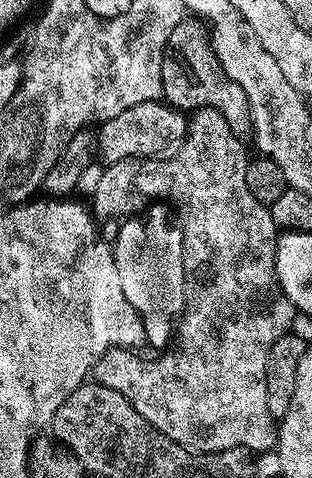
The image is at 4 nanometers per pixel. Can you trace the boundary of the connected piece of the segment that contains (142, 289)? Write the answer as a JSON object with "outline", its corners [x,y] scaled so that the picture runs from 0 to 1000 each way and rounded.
{"outline":[[[490,425],[474,433],[478,441],[471,437],[458,448],[417,452],[385,469],[375,500],[362,504],[365,542],[385,567],[385,588],[394,590],[397,619],[407,621],[429,653],[442,653],[455,665],[446,665],[446,672],[462,709],[468,705],[484,724],[519,732],[545,720],[561,678],[593,642],[590,485],[558,456],[551,462],[551,439],[532,427]]]}

